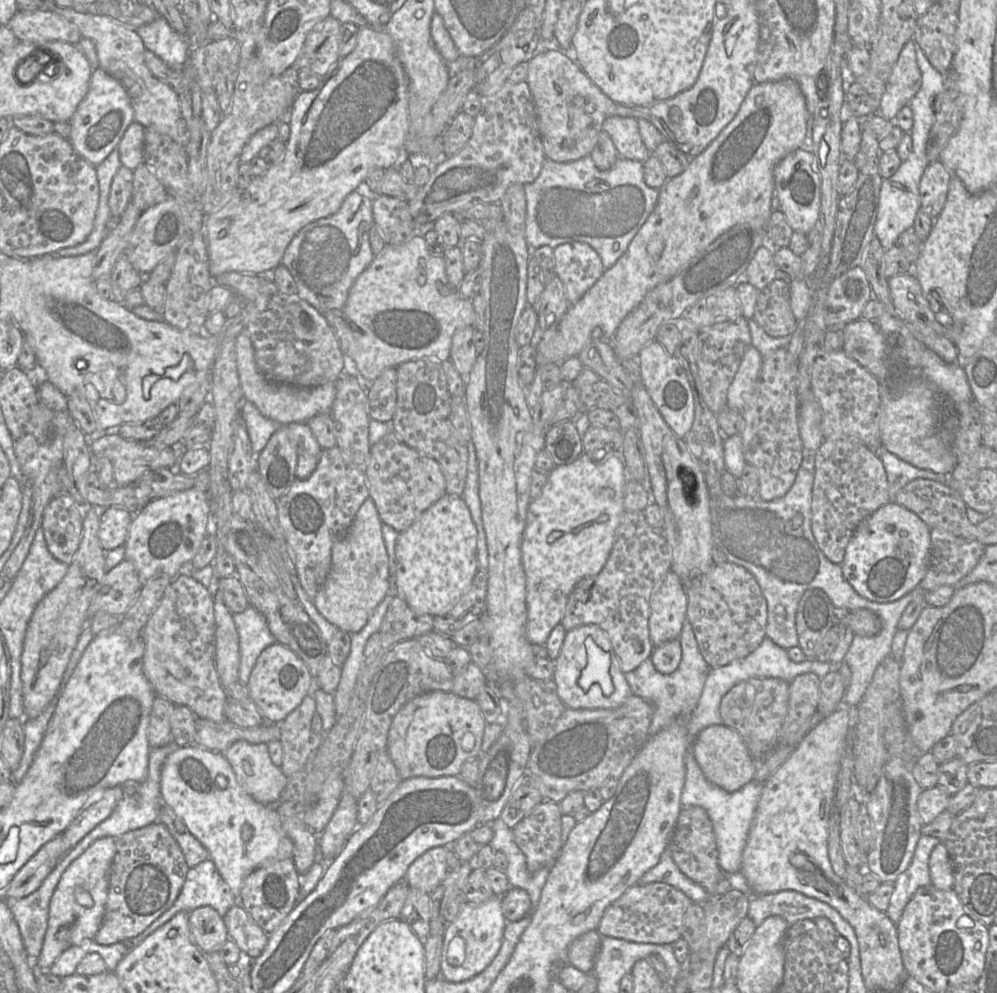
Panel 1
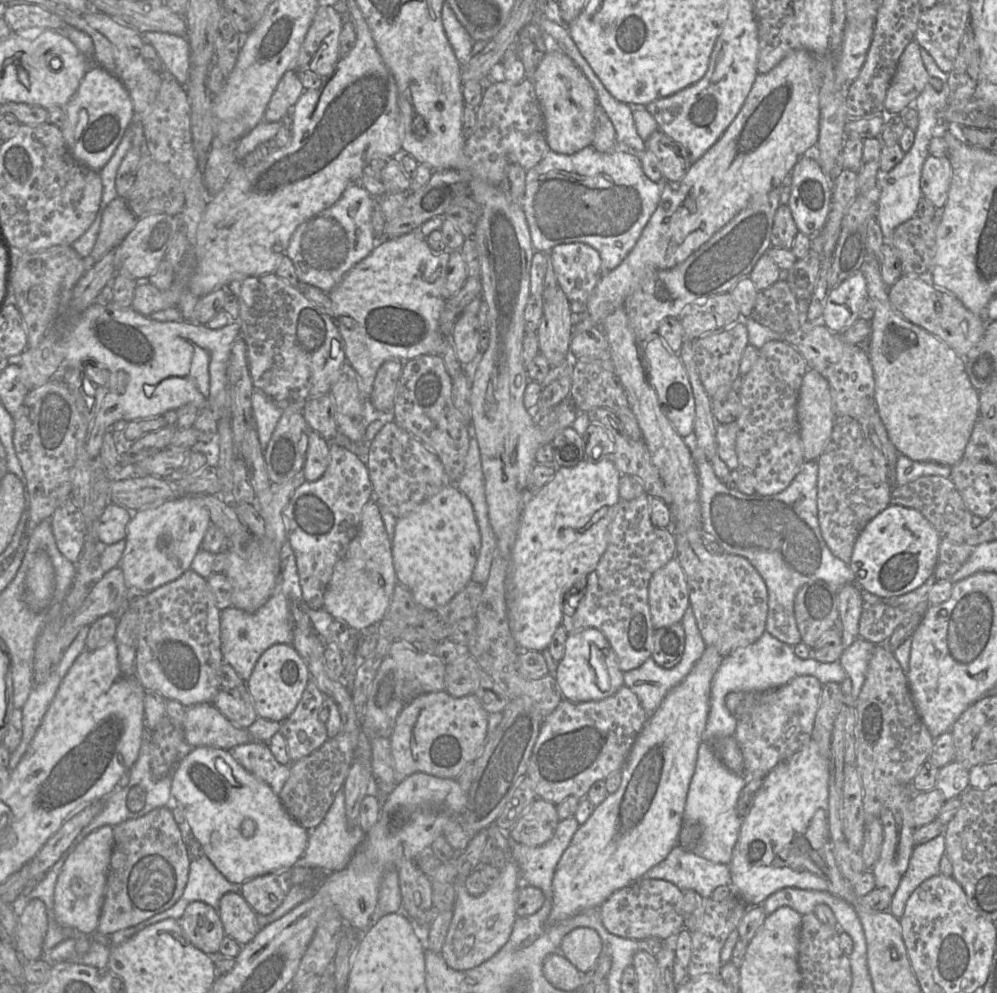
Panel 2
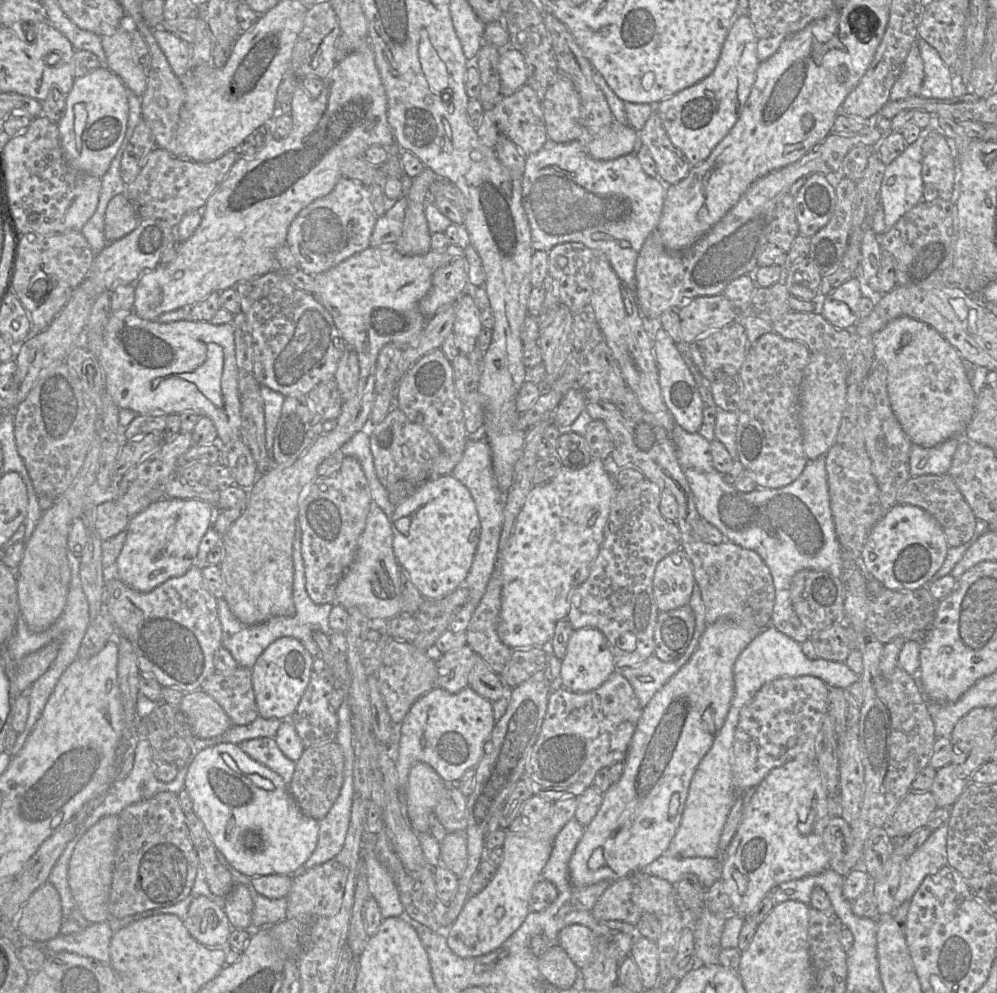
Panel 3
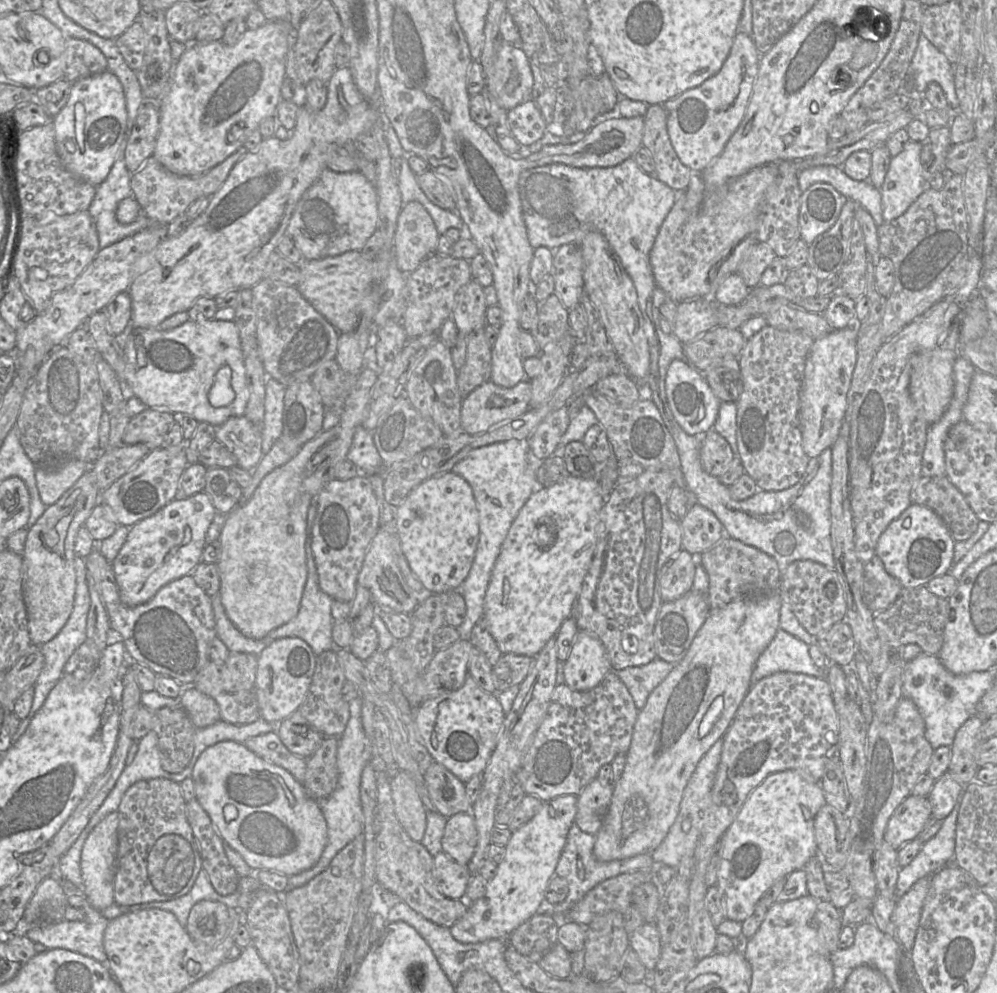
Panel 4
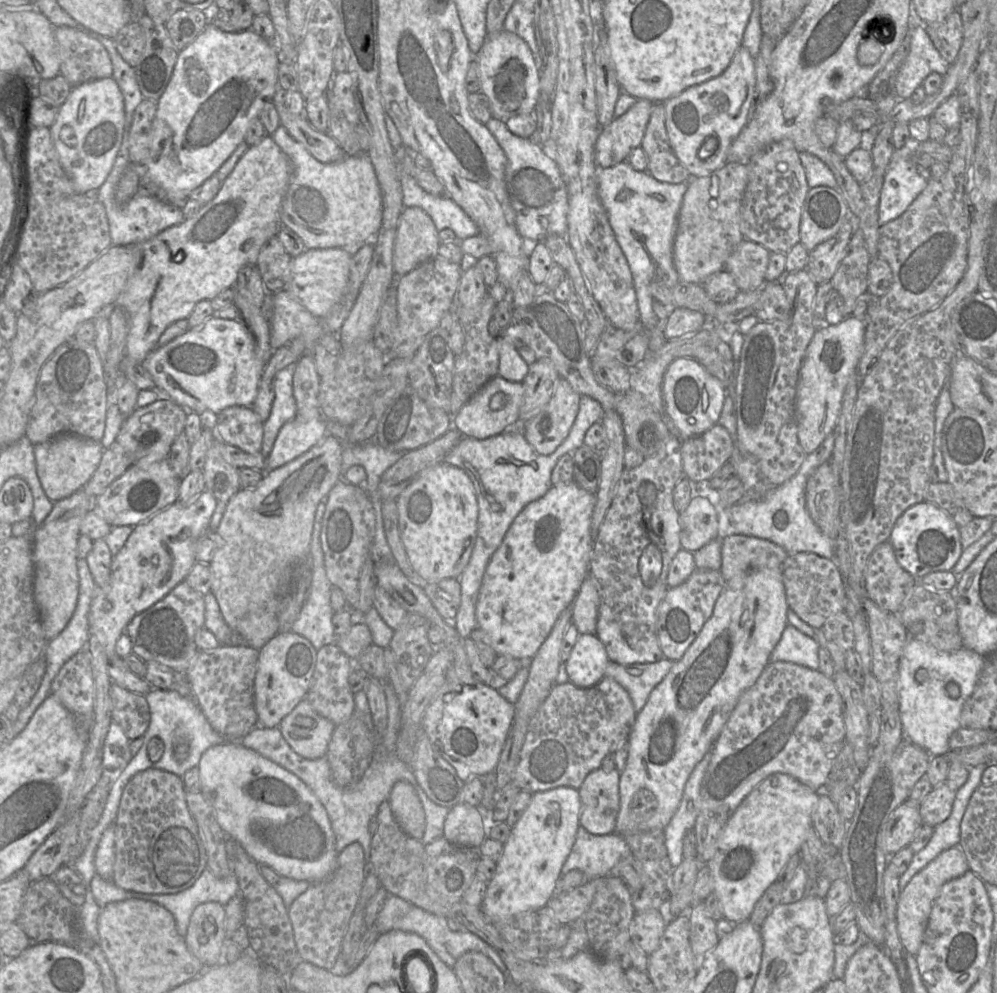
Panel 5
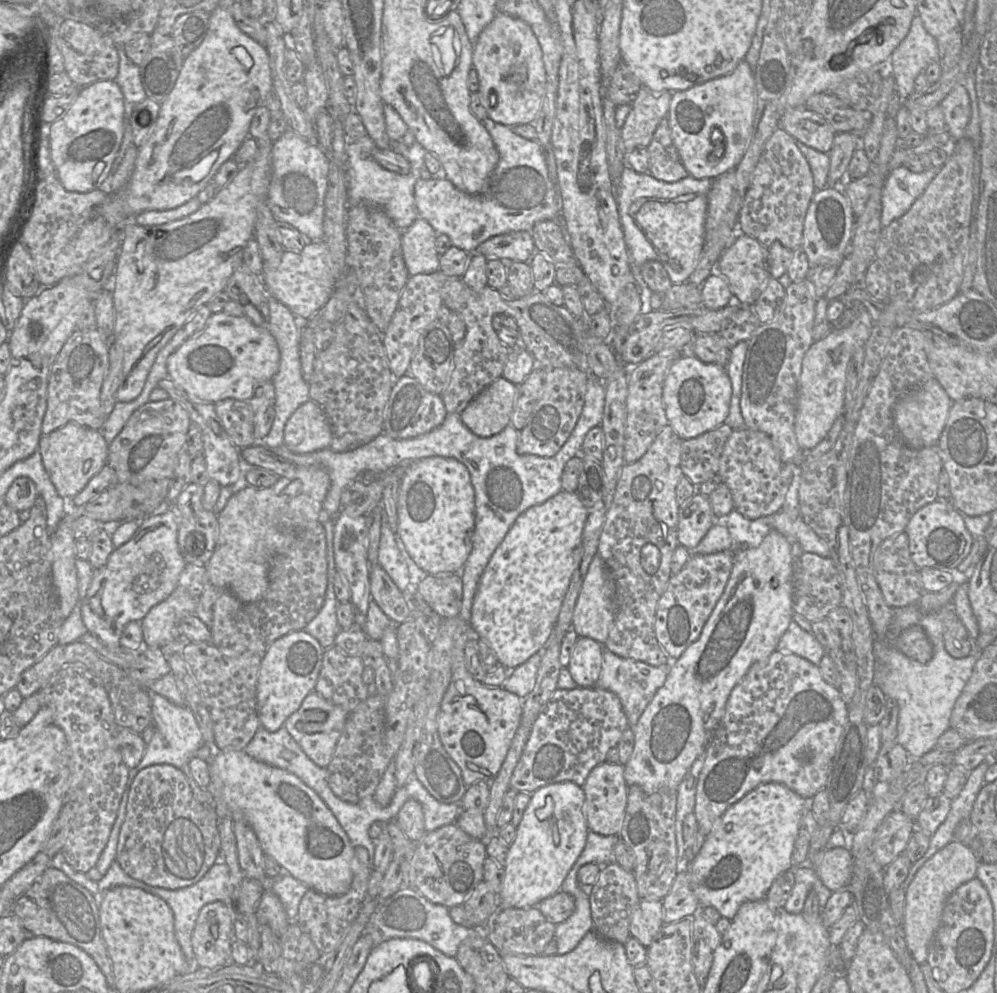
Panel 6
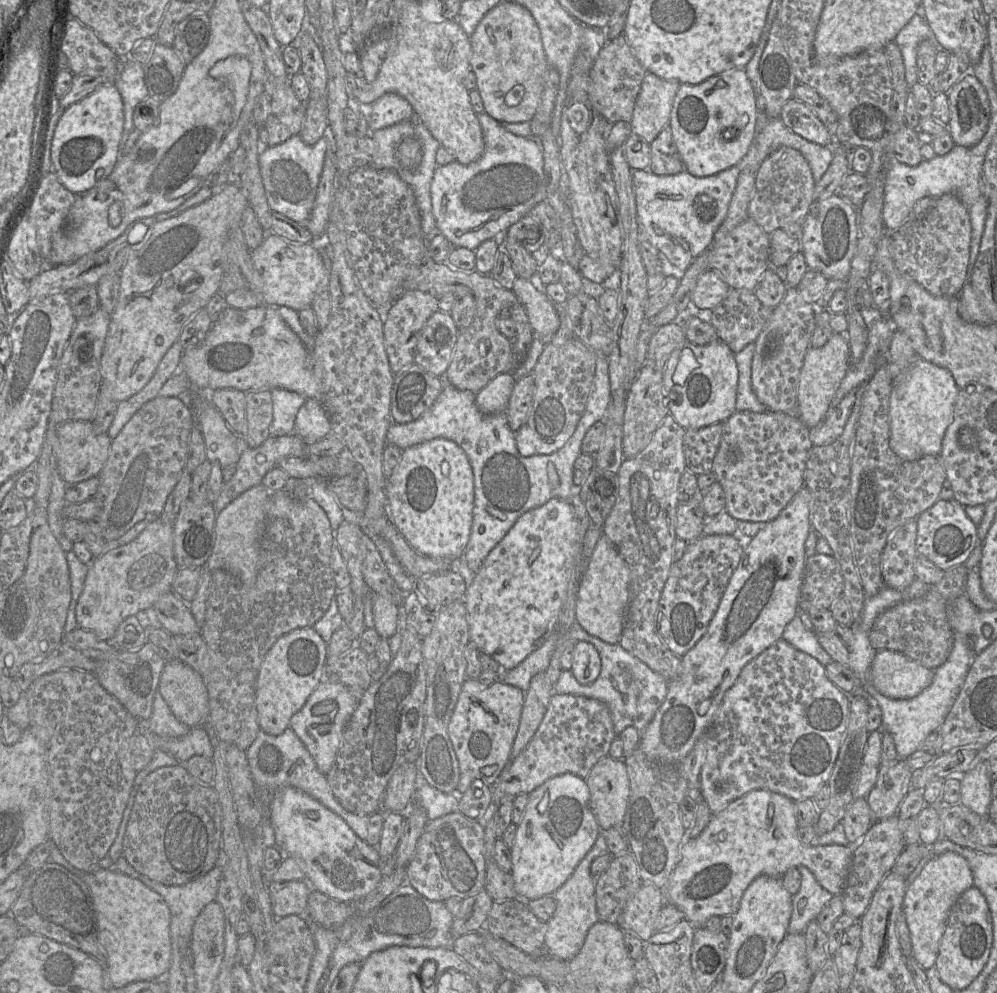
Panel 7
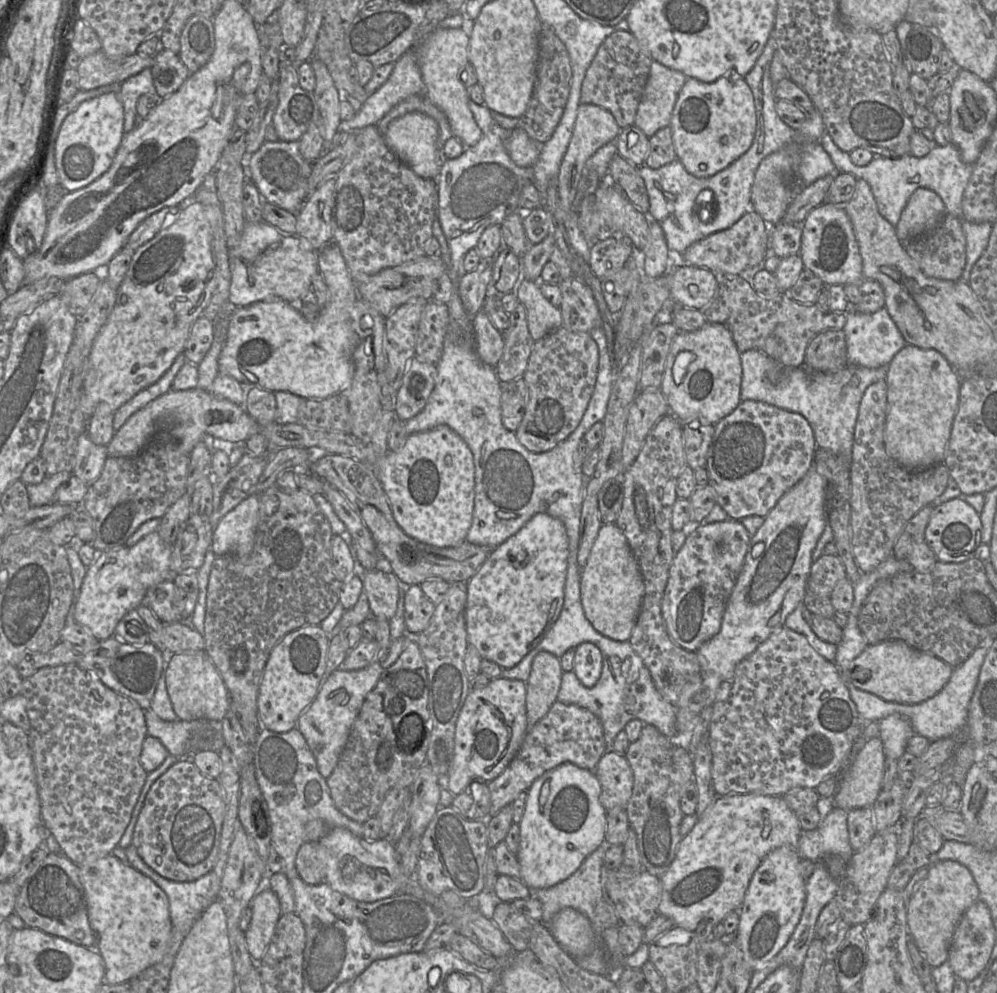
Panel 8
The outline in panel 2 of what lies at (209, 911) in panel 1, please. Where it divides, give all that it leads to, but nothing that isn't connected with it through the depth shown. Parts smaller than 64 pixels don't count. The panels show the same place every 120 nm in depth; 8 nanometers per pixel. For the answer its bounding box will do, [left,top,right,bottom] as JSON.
[180,901,225,955]

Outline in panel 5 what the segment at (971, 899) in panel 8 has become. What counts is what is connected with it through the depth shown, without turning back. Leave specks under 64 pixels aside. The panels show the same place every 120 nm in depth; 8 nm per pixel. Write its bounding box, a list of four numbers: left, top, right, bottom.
[896,846,969,956]

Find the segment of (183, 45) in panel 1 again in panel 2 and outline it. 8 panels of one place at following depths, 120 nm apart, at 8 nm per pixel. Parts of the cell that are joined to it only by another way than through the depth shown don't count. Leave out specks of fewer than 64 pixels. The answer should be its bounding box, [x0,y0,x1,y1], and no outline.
[142,31,190,85]

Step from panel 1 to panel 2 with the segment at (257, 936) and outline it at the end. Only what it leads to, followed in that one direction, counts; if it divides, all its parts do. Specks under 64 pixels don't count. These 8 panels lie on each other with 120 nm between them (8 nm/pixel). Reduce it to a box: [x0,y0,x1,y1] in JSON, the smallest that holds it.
[219,893,260,946]

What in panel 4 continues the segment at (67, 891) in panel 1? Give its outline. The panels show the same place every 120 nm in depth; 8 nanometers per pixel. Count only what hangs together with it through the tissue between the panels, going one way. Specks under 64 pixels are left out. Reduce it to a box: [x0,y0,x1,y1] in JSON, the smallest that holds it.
[80,812,118,911]

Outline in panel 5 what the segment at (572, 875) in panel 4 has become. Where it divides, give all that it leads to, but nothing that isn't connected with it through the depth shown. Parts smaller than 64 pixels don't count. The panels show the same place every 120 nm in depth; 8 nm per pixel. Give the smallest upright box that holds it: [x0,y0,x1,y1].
[561,825,633,880]

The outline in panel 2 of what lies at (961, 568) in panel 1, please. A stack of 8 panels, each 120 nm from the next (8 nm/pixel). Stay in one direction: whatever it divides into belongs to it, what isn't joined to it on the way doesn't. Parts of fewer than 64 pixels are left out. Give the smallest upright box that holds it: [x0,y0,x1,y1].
[932,539,974,581]

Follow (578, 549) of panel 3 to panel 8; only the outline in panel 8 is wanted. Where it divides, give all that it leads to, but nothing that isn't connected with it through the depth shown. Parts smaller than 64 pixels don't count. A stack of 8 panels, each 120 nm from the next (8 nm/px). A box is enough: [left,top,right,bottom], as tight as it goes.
[466,513,569,669]

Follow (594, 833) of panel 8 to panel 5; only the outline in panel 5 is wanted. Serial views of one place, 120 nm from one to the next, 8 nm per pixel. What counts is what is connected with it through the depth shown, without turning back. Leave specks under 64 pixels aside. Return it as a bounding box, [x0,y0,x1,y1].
[480,786,581,922]

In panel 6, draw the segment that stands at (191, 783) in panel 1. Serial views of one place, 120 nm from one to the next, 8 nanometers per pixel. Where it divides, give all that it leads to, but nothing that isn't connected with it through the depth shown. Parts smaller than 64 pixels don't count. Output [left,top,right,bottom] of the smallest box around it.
[207,751,355,896]

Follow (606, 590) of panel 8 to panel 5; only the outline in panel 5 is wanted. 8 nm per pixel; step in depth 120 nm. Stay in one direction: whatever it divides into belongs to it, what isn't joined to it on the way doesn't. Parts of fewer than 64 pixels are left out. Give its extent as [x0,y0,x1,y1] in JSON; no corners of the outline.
[571,576,599,634]

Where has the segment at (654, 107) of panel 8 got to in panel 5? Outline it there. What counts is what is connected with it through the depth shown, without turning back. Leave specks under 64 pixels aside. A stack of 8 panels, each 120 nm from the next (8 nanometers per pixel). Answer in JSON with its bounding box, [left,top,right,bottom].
[595,99,653,167]

